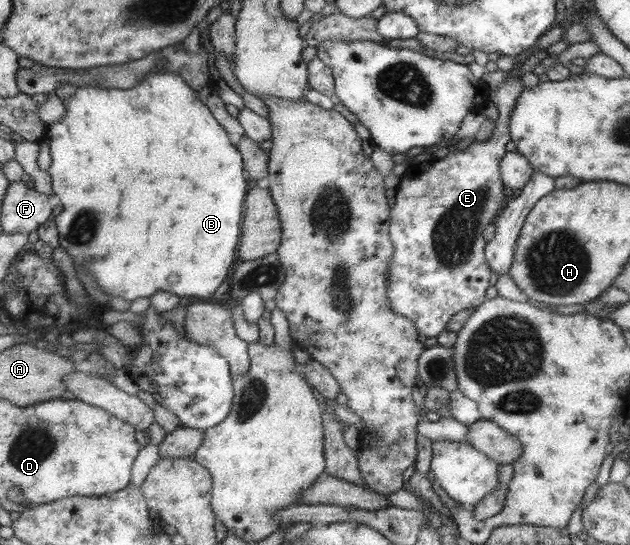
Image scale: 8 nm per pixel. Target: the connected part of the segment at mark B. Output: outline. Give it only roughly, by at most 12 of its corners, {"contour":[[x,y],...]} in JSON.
{"contour":[[180,76],[48,125],[61,247],[109,297],[214,295],[246,182]]}

